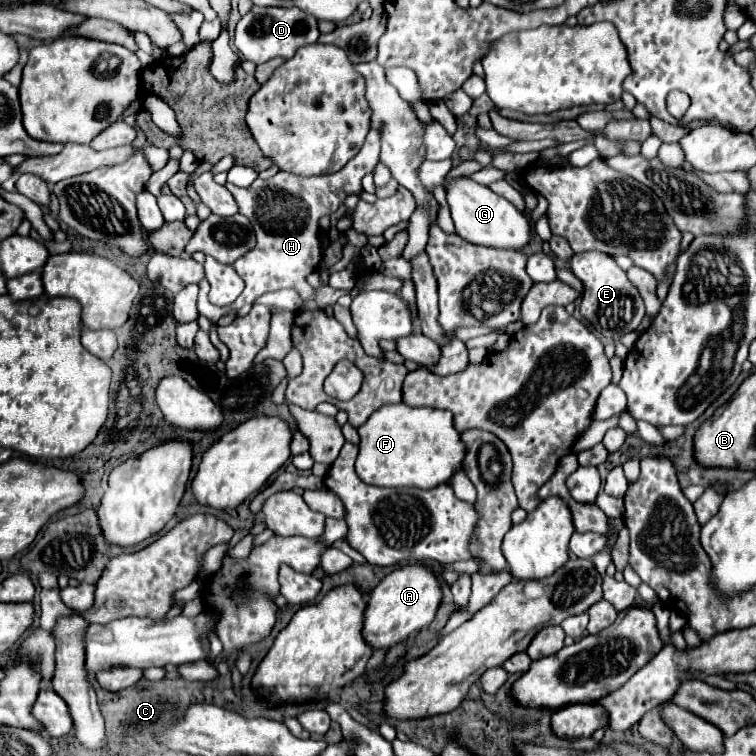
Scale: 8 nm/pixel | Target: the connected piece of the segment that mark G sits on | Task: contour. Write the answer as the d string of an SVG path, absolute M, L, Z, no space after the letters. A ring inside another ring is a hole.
M457 178L447 188L447 202L455 222L455 232L471 244L523 250L531 240L531 226L523 212L519 212L507 198L495 194L487 186L481 186L469 178Z

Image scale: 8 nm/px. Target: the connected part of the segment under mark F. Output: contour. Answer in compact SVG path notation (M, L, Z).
M401 402L399 406L381 406L371 418L359 426L359 456L355 462L357 476L365 484L373 486L383 486L383 488L421 488L421 490L431 490L439 484L449 484L453 474L463 468L463 460L467 454L467 446L461 440L461 434L453 426L453 414L447 410L437 410L437 408L419 408L419 406L409 406Z

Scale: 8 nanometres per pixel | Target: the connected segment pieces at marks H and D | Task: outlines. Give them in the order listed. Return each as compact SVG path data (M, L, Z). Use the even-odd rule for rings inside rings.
M371 130L359 154L337 172L321 174L321 176L299 176L291 172L277 172L269 180L257 178L249 188L237 188L227 184L227 188L231 190L231 194L239 204L239 212L247 216L255 226L257 246L233 264L233 268L245 282L245 290L241 292L241 298L237 298L231 306L223 306L223 308L213 306L208 299L210 285L204 278L198 283L199 314L209 318L211 322L217 322L221 316L227 316L231 310L239 310L245 304L253 304L255 298L259 298L261 294L281 290L281 288L297 290L303 300L303 308L317 308L315 302L309 302L313 296L313 288L305 280L307 274L317 270L321 260L317 222L321 216L329 216L331 212L335 212L349 194L361 192L361 178L365 174L371 174L377 162L379 162L379 134Z
M253 6L235 28L235 48L241 52L245 60L251 60L255 64L269 62L271 58L283 56L291 58L297 48L305 44L313 44L319 38L317 20L311 18L311 14L305 14L303 10L295 8L261 8Z

